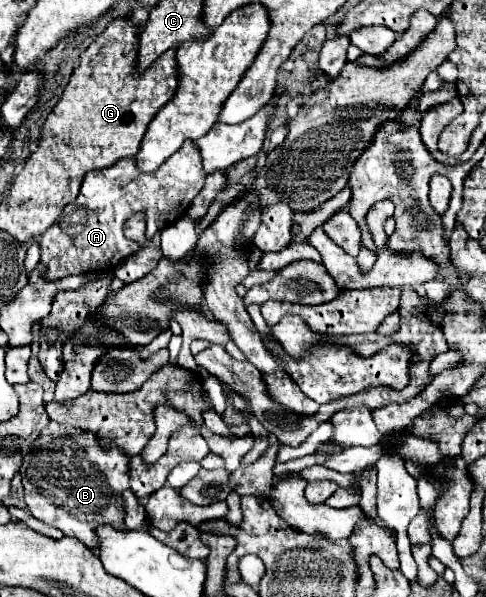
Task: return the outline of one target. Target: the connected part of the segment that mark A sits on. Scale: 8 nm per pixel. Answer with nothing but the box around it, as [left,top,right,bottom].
[39,141,205,281]

